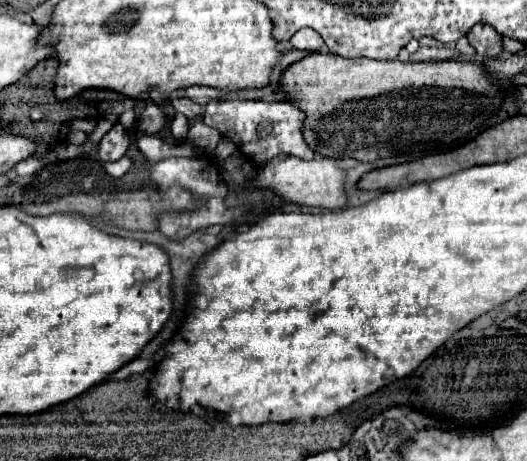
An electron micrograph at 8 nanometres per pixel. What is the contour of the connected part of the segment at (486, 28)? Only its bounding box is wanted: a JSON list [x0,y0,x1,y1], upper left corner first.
[467,24,503,58]

